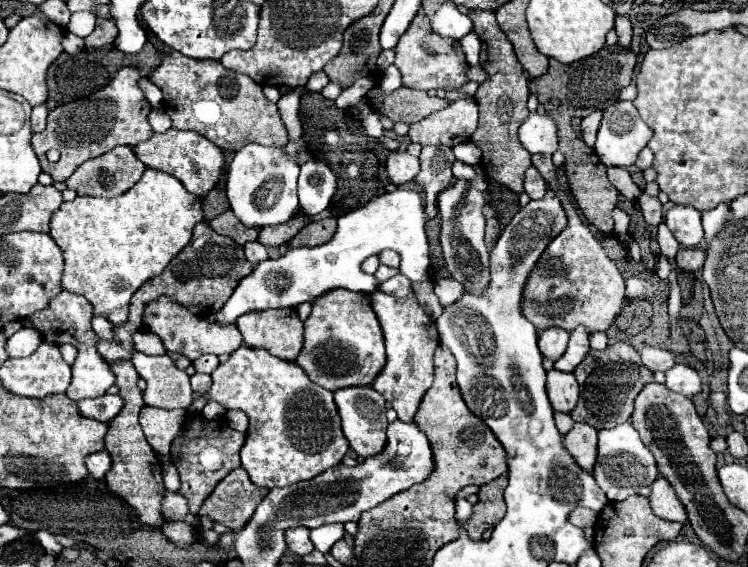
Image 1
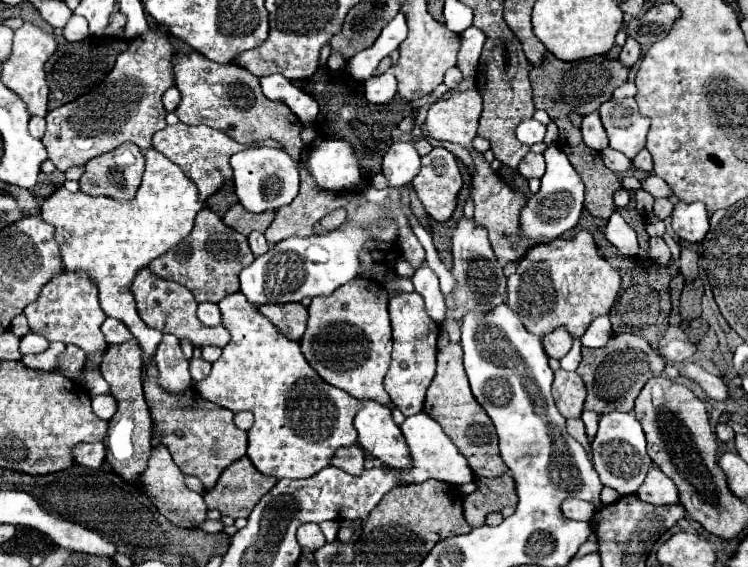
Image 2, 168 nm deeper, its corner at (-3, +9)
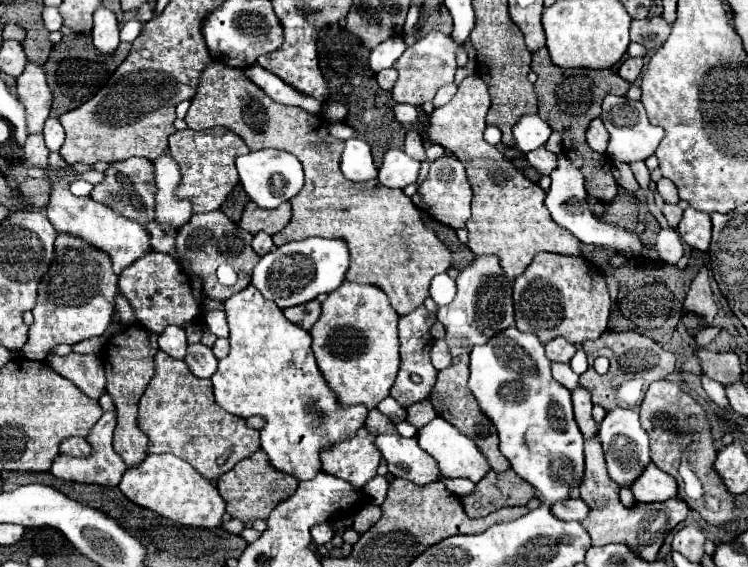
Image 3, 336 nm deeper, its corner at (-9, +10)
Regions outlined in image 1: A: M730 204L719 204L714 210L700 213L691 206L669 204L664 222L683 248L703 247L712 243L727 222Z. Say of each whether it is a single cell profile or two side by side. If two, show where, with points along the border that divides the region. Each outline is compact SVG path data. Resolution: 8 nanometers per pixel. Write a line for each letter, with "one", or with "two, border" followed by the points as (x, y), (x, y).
A: two, border (701, 213), (700, 219), (705, 243)

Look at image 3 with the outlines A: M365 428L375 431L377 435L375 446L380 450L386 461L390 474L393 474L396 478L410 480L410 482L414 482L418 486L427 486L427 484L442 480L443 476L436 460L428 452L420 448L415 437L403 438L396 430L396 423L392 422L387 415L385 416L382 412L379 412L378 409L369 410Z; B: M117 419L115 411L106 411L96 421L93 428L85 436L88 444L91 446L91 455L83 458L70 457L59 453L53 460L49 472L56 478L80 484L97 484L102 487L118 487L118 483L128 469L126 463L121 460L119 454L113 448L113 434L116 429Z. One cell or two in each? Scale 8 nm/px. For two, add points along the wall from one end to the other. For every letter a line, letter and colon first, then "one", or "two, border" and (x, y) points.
A: one
B: one

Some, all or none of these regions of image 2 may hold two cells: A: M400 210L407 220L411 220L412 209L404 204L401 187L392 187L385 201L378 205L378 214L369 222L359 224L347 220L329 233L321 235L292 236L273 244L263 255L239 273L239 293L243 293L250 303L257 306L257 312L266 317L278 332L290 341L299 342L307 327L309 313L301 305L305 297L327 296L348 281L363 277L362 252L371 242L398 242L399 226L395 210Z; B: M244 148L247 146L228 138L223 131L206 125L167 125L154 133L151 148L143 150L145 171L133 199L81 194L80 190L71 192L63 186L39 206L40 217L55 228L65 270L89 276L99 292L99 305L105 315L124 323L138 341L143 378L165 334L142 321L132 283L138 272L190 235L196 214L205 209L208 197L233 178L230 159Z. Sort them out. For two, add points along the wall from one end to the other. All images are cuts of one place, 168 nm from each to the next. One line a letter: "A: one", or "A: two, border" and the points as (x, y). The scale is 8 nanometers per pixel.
A: two, border (300, 302), (263, 303), (257, 306)
B: two, border (151, 148), (167, 156), (192, 181), (198, 195), (204, 202)

